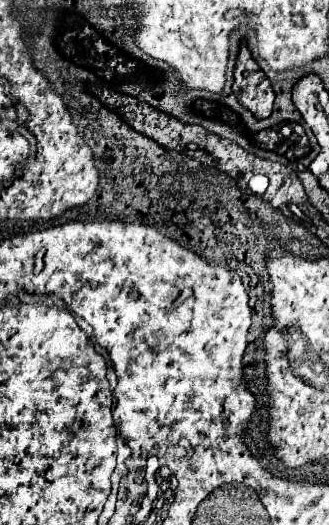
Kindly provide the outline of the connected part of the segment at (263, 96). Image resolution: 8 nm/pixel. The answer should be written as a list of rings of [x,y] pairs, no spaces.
[[[241,47],[237,65],[235,65],[235,83],[233,93],[237,101],[249,109],[257,119],[265,119],[271,115],[273,109],[273,89],[265,73],[259,69],[259,65],[253,61],[251,51],[247,47]]]

